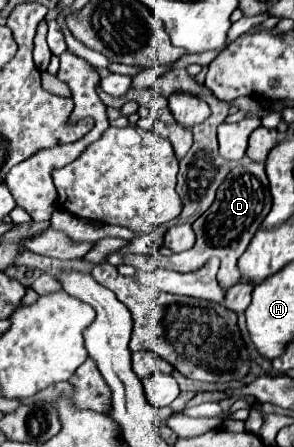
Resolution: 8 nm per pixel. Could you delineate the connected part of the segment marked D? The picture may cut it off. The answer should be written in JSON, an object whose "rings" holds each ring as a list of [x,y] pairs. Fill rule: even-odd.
{"rings":[[[263,162],[239,164],[229,172],[225,182],[219,186],[217,198],[211,204],[211,208],[193,222],[193,230],[197,236],[195,246],[181,254],[157,256],[157,262],[159,262],[157,266],[175,270],[175,272],[195,272],[203,268],[209,258],[217,256],[221,260],[217,280],[219,280],[219,286],[227,290],[241,280],[241,274],[237,270],[237,260],[247,250],[251,238],[255,236],[259,224],[265,220],[269,210],[271,210],[271,194],[269,194],[269,180],[265,176],[265,164]]]}

